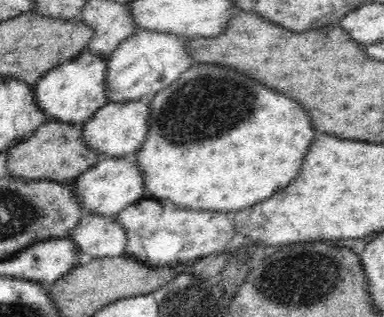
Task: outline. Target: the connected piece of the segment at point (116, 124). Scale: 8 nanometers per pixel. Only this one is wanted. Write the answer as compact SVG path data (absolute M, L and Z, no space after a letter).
M150 99L109 101L94 113L90 121L84 123L83 138L89 146L99 150L102 157L135 156L149 133L149 113L151 113Z

